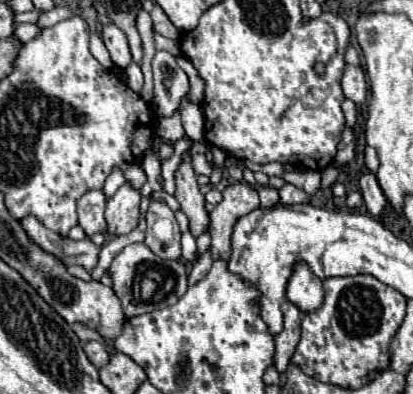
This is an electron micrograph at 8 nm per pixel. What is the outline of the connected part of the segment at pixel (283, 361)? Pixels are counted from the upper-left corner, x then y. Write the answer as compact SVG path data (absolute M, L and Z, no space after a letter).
M283 302L281 310L285 318L285 328L281 334L273 338L275 338L275 368L279 372L285 372L287 364L291 362L293 350L297 346L297 338L301 334L301 312L291 302Z

